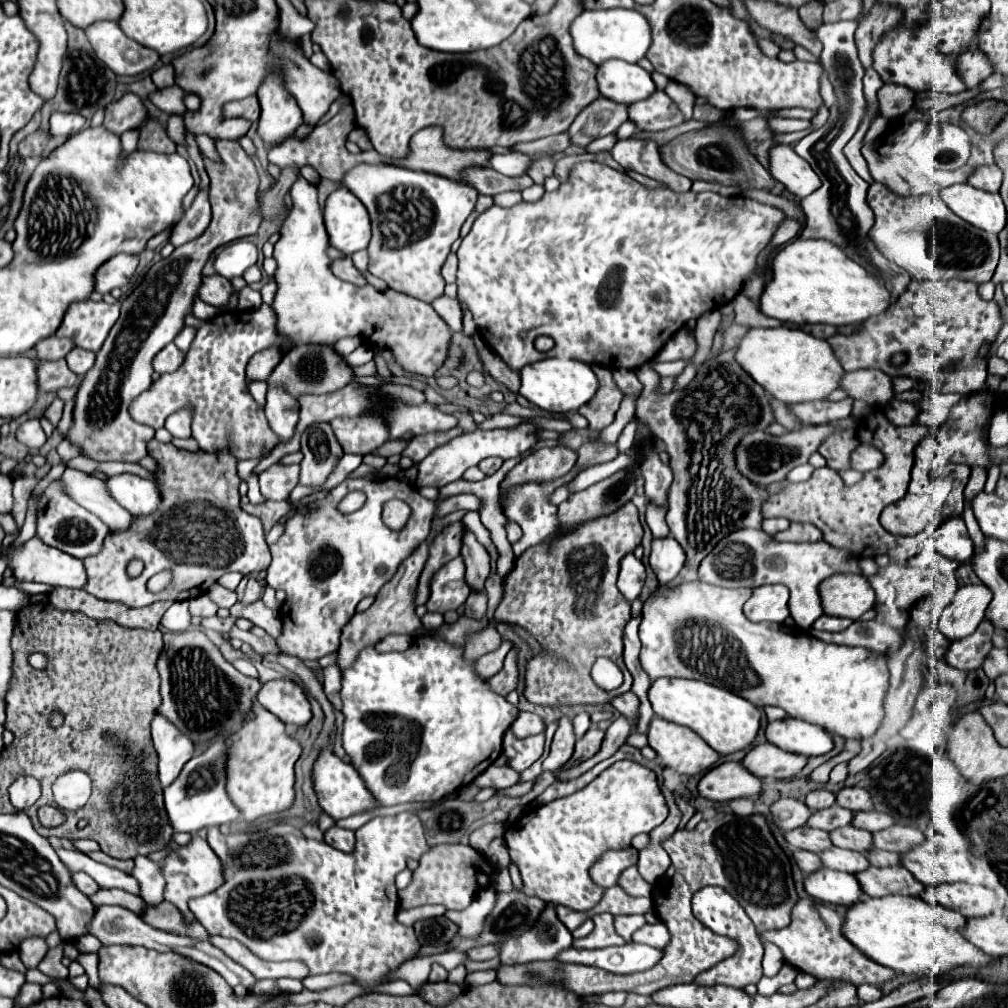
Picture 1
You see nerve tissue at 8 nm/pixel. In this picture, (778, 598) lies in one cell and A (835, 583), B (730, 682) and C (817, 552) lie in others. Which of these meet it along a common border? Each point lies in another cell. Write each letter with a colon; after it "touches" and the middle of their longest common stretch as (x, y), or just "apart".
A: apart
B: touches (751, 620)
C: touches (782, 584)

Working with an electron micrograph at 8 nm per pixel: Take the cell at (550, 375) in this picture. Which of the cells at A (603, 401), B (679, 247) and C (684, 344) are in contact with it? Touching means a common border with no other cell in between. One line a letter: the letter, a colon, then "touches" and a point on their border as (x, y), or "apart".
A: touches (595, 390)
B: touches (556, 357)
C: apart

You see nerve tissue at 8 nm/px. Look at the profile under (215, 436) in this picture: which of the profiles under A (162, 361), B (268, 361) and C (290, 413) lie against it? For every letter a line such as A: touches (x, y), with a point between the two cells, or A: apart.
A: touches (177, 368)
B: touches (257, 352)
C: touches (269, 424)

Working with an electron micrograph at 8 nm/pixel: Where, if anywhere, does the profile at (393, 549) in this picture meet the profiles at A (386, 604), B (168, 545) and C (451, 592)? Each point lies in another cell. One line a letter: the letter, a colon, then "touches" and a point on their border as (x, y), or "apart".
A: touches (399, 566)
B: touches (270, 554)
C: apart

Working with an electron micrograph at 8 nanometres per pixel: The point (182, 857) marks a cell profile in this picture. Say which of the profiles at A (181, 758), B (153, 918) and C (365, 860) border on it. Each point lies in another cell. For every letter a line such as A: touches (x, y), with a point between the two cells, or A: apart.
A: apart
B: touches (178, 910)
C: touches (222, 874)

